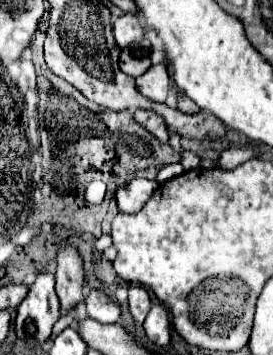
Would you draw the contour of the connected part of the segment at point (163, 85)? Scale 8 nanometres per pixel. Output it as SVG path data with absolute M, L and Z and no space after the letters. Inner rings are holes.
M163 63L149 67L147 73L143 73L141 77L137 77L137 89L147 99L163 103L167 99L167 93L169 93L167 67Z

